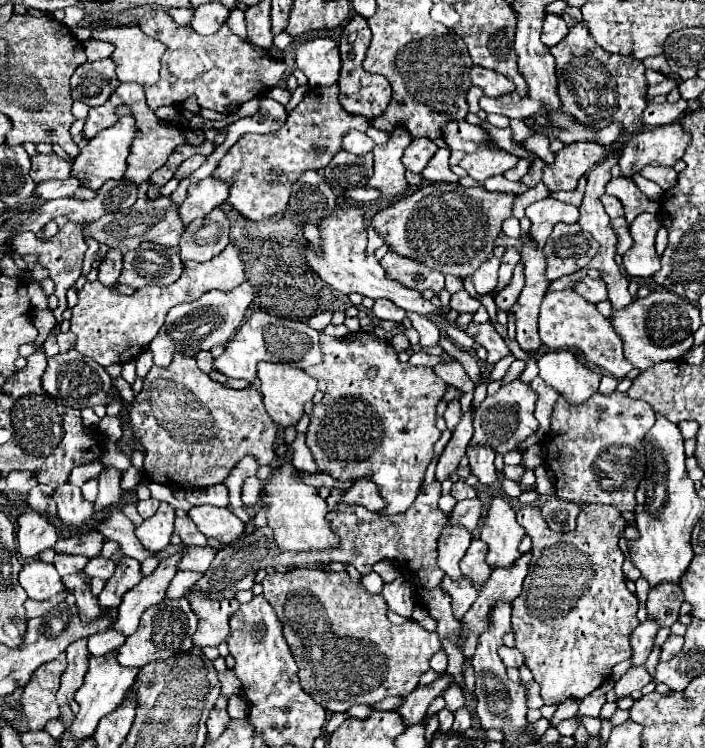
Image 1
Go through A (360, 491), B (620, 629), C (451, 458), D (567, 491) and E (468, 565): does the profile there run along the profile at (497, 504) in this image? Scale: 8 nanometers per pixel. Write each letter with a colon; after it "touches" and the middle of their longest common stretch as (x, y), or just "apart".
A: apart
B: touches (519, 523)
C: apart
D: apart
E: touches (486, 553)

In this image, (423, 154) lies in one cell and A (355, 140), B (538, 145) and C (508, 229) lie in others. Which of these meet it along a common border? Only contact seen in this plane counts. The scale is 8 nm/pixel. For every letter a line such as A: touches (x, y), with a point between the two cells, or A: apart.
A: apart
B: apart
C: apart

